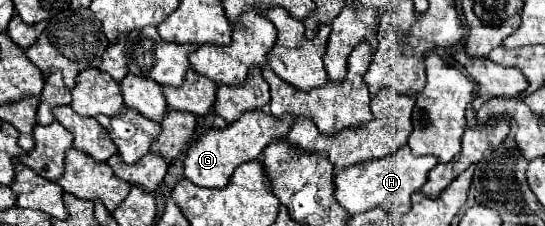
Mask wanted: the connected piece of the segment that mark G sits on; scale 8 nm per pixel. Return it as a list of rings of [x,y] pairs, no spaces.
[[[261,109],[243,113],[235,123],[223,127],[223,129],[207,129],[197,141],[187,149],[185,155],[185,177],[193,181],[199,187],[211,187],[221,189],[229,183],[231,173],[245,161],[253,161],[261,155],[261,151],[279,137],[287,137],[291,129],[291,117],[273,117],[271,113],[265,113]]]

